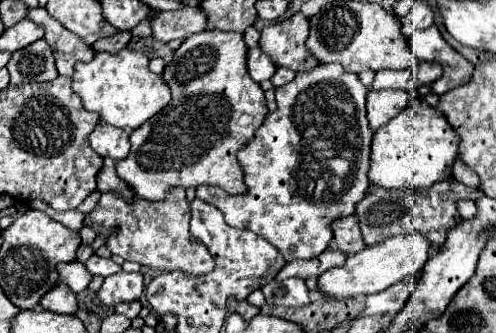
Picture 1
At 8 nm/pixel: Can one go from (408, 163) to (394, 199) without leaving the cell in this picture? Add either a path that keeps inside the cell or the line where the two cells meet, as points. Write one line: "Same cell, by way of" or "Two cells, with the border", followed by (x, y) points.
Two cells, with the border (370, 185), (374, 185), (374, 187), (385, 190), (428, 190), (431, 189), (431, 186), (434, 186), (436, 183), (447, 181), (449, 178), (453, 177)

